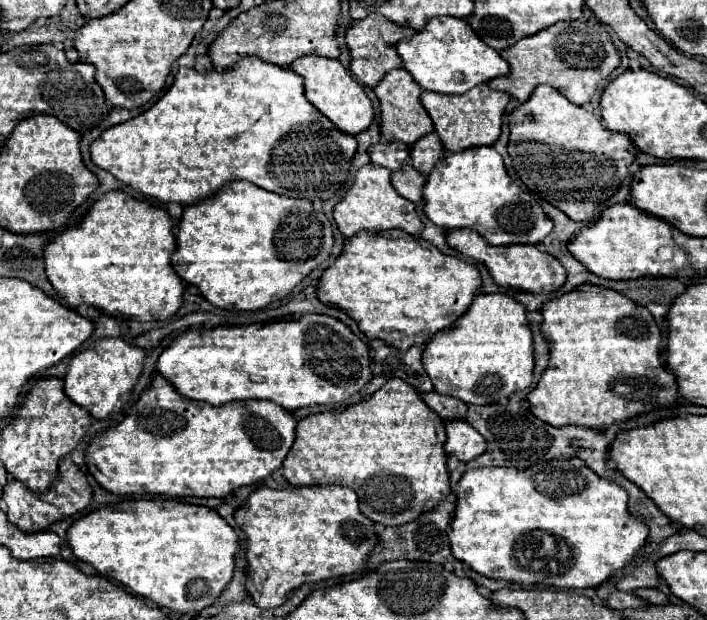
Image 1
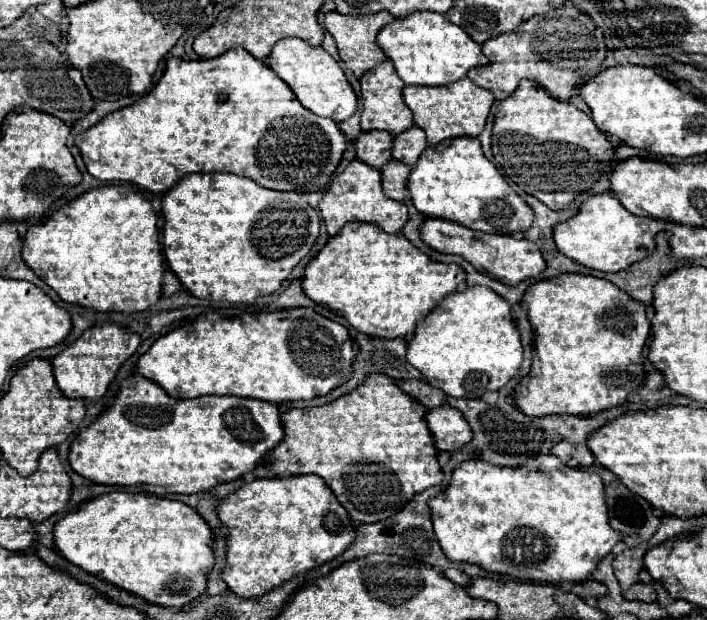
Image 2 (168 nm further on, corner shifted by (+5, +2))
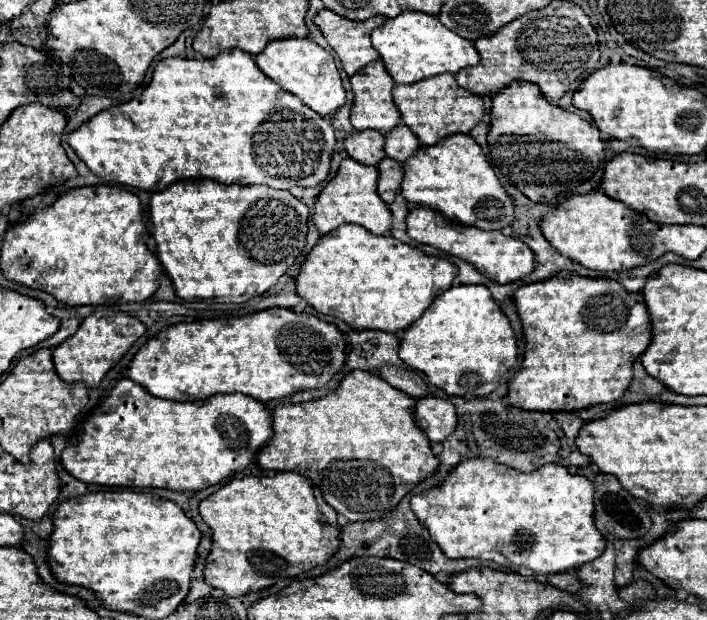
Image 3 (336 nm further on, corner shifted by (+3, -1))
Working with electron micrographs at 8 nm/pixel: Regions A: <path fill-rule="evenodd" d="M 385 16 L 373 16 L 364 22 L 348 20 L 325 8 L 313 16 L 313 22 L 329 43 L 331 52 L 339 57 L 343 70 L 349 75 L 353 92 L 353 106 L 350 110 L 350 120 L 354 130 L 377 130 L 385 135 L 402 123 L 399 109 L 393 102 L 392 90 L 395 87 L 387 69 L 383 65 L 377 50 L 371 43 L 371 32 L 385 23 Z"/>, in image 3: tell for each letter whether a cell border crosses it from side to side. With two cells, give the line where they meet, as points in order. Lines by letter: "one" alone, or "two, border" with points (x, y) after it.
A: two, border (379, 59), (370, 61), (349, 77)

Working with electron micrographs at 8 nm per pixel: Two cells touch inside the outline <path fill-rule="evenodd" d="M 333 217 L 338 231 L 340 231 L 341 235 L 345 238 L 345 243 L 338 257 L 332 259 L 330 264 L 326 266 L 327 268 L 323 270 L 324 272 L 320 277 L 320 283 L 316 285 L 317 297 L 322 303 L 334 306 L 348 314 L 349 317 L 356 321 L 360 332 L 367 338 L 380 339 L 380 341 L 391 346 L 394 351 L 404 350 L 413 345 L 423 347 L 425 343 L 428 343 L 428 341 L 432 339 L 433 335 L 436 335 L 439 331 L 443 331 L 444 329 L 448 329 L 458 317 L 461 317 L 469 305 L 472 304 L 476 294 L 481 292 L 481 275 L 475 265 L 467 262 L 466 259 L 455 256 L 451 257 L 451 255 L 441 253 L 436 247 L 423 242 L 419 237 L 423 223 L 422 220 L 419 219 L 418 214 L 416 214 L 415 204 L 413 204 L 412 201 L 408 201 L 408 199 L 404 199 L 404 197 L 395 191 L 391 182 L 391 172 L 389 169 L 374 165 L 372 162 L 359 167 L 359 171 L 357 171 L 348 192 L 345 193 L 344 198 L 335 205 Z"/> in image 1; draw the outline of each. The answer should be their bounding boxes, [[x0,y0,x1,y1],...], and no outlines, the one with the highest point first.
[[333,162,423,238],[317,229,482,351]]

